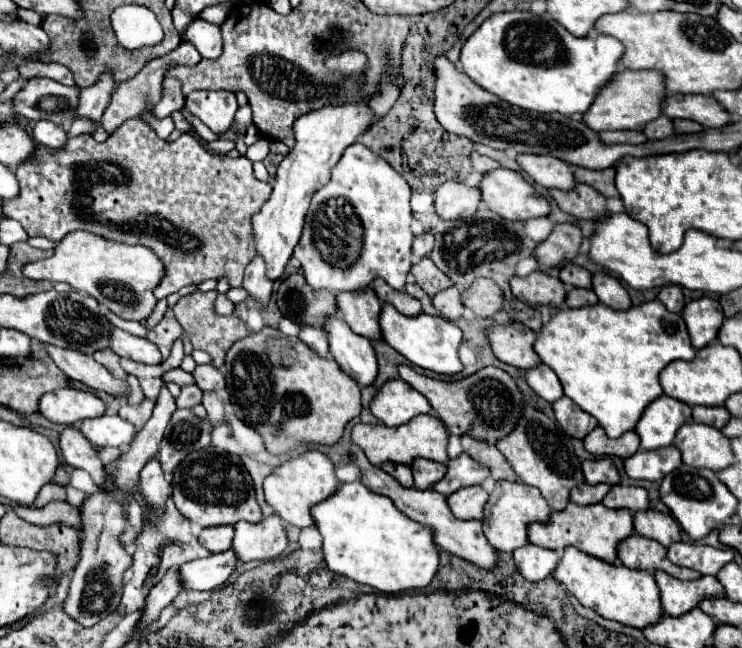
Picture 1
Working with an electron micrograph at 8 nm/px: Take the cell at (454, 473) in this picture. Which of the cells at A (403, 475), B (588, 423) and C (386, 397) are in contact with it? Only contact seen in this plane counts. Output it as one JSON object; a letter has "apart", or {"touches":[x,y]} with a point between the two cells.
{"A":"apart","B":"apart","C":"apart"}

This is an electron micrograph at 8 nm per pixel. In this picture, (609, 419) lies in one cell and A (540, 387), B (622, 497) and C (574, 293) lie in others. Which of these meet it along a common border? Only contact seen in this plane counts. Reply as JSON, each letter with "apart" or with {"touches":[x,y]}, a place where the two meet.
{"A":{"touches":[556,376]},"B":"apart","C":{"touches":[584,306]}}

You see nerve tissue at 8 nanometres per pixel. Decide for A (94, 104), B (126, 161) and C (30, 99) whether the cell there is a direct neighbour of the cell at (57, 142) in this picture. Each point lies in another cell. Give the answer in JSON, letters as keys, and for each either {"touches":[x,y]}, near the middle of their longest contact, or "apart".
{"A":"apart","B":{"touches":[54,149]},"C":{"touches":[50,120]}}

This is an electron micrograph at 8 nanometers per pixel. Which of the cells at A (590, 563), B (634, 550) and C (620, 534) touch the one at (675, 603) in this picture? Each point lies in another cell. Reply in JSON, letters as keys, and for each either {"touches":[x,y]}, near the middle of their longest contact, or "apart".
{"A":{"touches":[659,592]},"B":{"touches":[675,577]},"C":"apart"}

